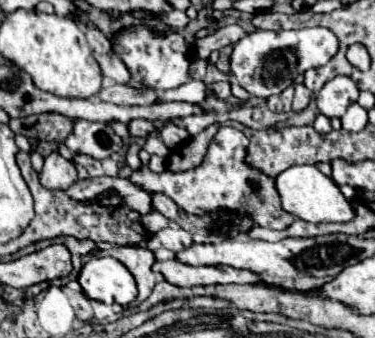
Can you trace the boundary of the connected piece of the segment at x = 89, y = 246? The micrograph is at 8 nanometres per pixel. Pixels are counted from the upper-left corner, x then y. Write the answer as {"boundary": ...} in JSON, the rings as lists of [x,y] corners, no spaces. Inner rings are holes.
{"boundary":[[[71,237],[71,243],[61,241],[61,239],[59,239],[59,243],[65,243],[67,247],[71,247],[71,255],[73,255],[73,273],[71,273],[71,279],[75,279],[77,273],[79,273],[79,269],[81,269],[81,259],[85,255],[93,253],[97,249],[97,245],[90,239],[77,240],[75,237]]]}

